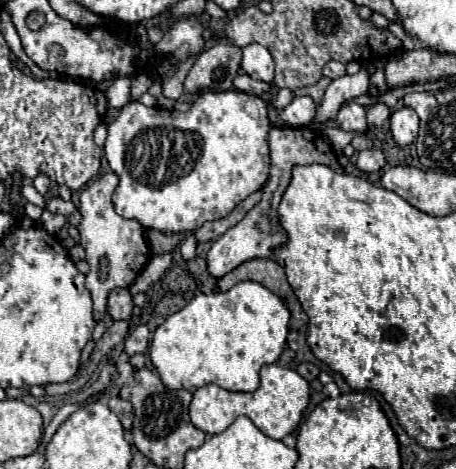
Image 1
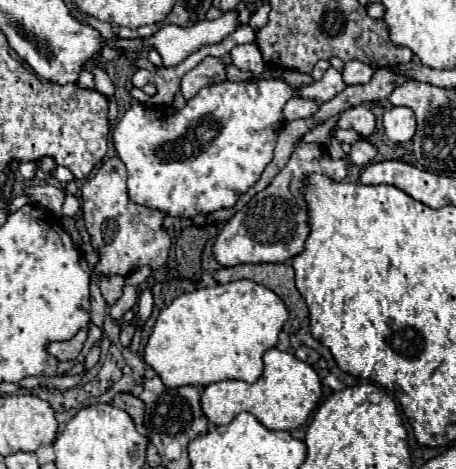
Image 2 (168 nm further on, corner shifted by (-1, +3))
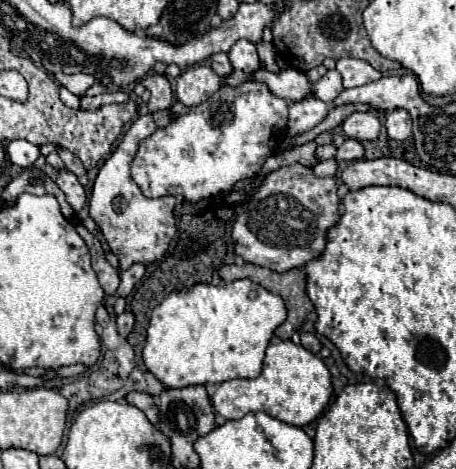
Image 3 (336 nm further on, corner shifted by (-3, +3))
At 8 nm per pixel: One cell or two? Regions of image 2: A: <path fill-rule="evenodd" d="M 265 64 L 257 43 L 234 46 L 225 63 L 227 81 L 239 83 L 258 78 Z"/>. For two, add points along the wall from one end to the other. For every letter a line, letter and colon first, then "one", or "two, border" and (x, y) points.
A: two, border (228, 60), (238, 68), (247, 70), (254, 77)

